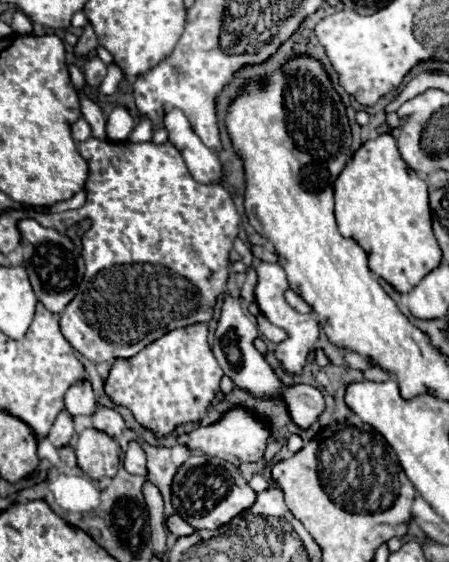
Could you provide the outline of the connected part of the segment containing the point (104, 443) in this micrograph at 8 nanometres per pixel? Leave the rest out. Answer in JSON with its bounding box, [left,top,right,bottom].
[75,429,117,481]

